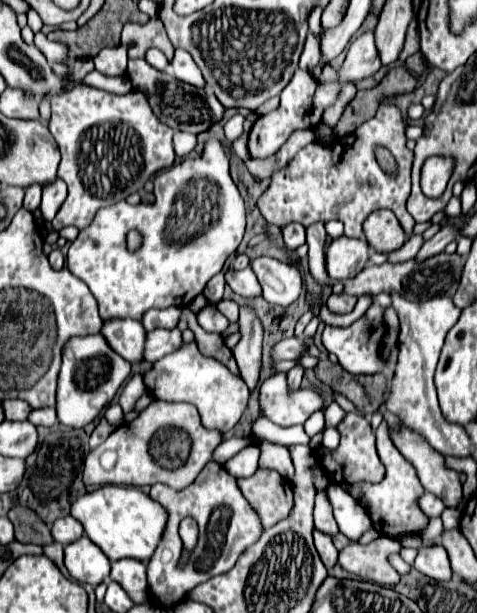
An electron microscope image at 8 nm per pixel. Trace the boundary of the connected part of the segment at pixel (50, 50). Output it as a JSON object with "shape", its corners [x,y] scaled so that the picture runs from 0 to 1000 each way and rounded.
{"shape":[[[75,54],[71,73],[96,90],[101,100],[147,100],[147,83],[138,83],[138,73],[101,67],[92,54]]]}

